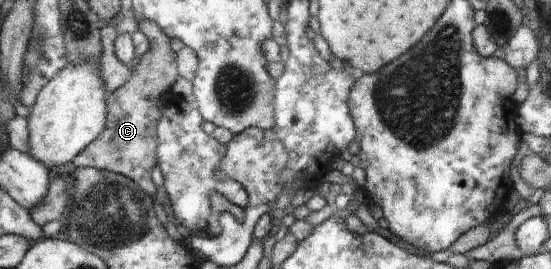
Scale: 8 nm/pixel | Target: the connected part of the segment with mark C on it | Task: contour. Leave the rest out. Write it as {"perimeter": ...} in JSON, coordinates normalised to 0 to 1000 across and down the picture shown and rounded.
{"perimeter":[[[261,71],[250,86],[252,115],[265,130],[270,182],[240,245],[240,286],[194,361],[194,472],[158,554],[145,561],[131,606],[138,621],[163,621],[211,639],[243,673],[279,732],[285,695],[274,665],[283,606],[283,472],[296,420],[287,398],[287,361],[312,327],[325,283],[319,249],[321,197],[310,178],[310,141],[279,78]]]}

